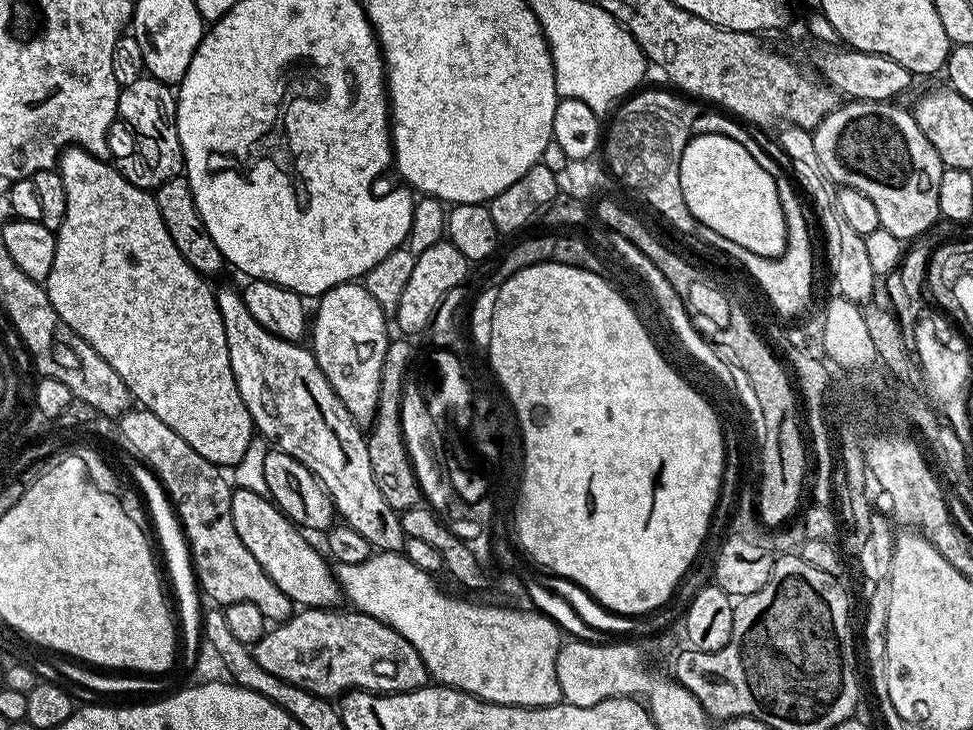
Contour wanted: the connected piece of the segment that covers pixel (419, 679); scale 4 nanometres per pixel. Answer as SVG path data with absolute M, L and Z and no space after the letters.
M304 608L297 611L289 620L269 627L261 640L251 645L252 657L274 678L290 682L302 690L310 690L319 696L339 698L346 692L412 692L429 683L428 667L422 662L422 654L402 638L400 632L394 631L382 621L369 616L367 612L347 610L340 612L336 608Z

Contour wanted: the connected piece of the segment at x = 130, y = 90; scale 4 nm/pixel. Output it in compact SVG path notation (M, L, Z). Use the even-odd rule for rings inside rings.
M141 74L137 80L125 83L120 89L118 102L119 119L131 121L137 134L137 146L142 146L149 156L143 160L148 168L142 184L152 190L164 180L172 179L184 172L184 151L180 149L180 139L176 129L176 96L169 85L153 76Z

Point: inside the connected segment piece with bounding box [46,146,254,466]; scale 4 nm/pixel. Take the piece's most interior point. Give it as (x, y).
(118, 280)

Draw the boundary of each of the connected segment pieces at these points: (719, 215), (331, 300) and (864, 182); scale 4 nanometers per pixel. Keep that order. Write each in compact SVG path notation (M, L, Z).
M702 132L693 135L688 143L684 145L684 149L680 152L680 189L682 190L682 198L684 205L690 210L690 214L696 219L697 225L704 225L710 230L717 231L722 238L729 239L730 242L737 243L738 246L745 247L746 250L753 252L760 257L780 258L783 256L784 247L788 245L788 218L784 215L784 208L779 204L779 192L776 189L775 175L768 173L769 169L761 162L755 161L750 156L749 151L746 150L741 143L736 142L734 138L724 136L722 133L708 133Z
M363 283L339 284L319 297L310 320L310 349L322 374L360 426L375 421L382 362L390 343L386 313L365 290Z
M849 99L844 103L837 106L812 132L814 150L818 150L818 162L824 167L824 176L827 177L829 181L832 179L833 182L836 183L836 186L853 188L862 194L866 194L866 198L870 198L870 202L874 202L874 210L878 210L880 227L890 230L890 234L894 234L901 242L911 242L923 234L923 232L929 231L929 229L937 223L938 217L940 216L940 207L938 206L938 182L942 182L942 174L944 173L945 166L938 158L938 150L934 150L934 146L930 146L930 138L926 138L926 134L922 134L922 129L918 127L915 115L913 115L909 109L907 112L906 109L899 108L899 103L889 102L887 100L854 99Z

